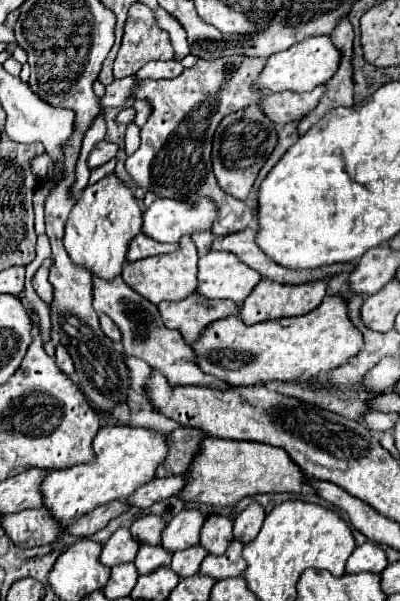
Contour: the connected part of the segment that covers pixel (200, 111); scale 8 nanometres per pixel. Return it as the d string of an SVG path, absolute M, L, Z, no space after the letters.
M198 58L198 64L186 68L180 76L170 80L142 80L136 90L132 90L132 76L114 80L110 86L106 86L106 92L100 98L100 104L104 108L124 107L128 96L146 98L152 104L152 114L142 128L142 144L132 156L128 156L126 170L138 188L146 192L150 190L160 198L196 202L200 196L212 196L220 206L220 216L212 228L212 232L218 236L248 228L250 208L246 202L240 202L220 190L210 162L212 136L226 114L262 102L266 94L260 94L260 90L254 88L260 72L260 58Z

